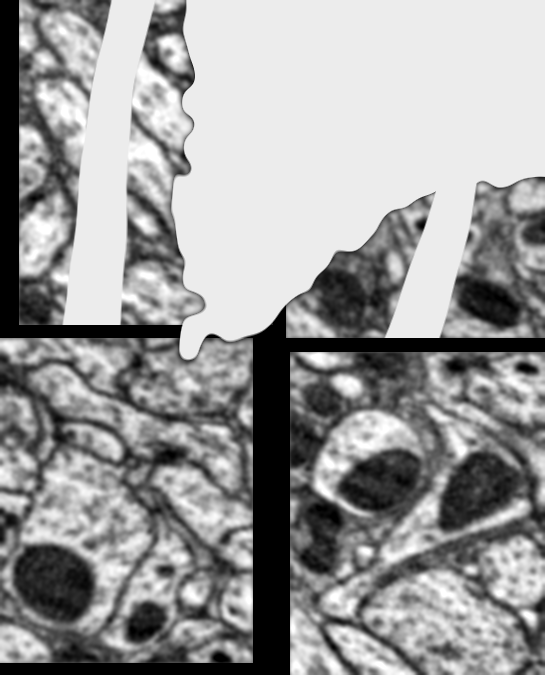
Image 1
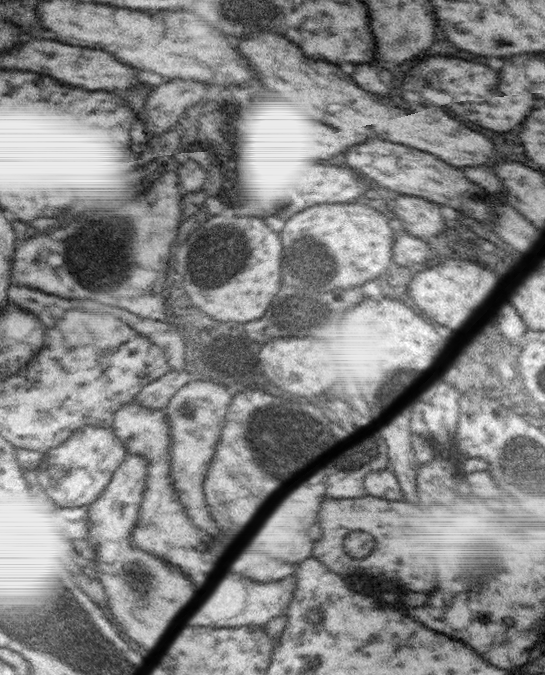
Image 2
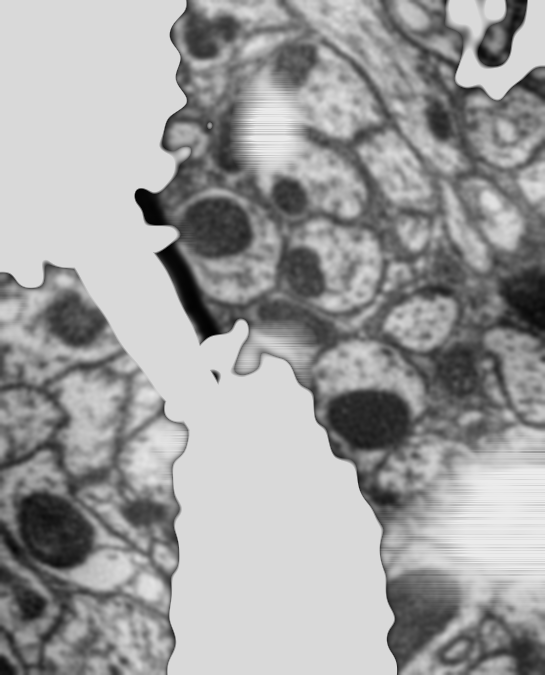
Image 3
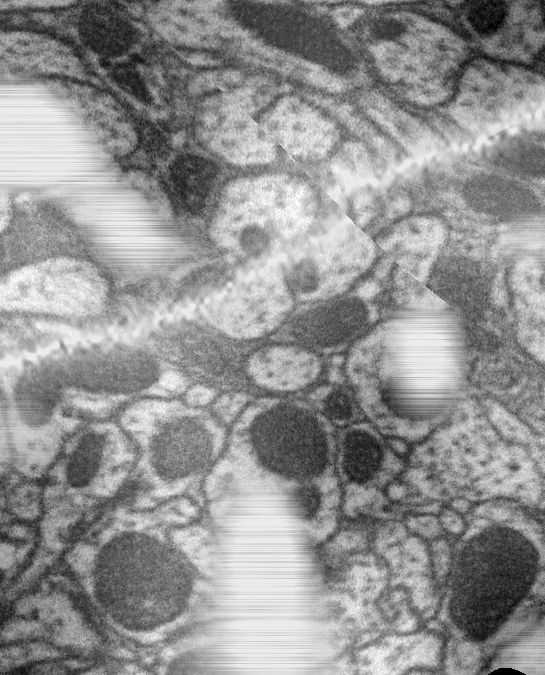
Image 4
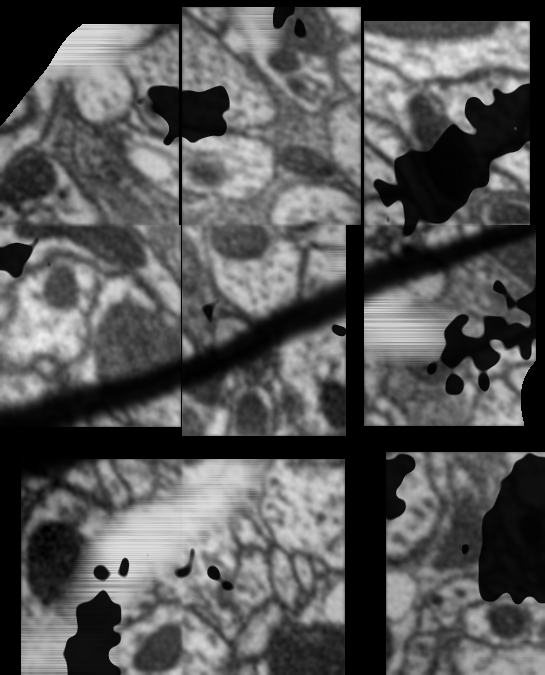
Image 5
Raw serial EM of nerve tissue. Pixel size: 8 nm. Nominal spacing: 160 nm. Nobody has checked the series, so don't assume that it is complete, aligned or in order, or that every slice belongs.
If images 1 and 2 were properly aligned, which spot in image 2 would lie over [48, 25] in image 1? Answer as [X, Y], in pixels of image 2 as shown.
[527, 222]

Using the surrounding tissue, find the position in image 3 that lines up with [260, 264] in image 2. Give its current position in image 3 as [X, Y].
[251, 251]

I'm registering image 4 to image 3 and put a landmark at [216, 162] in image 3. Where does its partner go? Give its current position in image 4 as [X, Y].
[184, 221]

